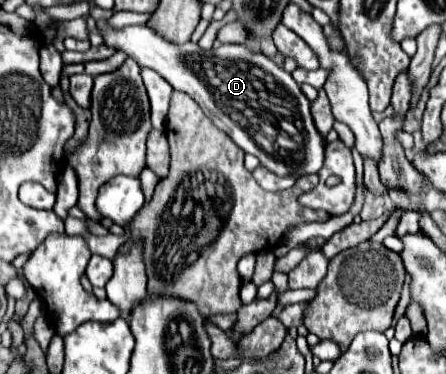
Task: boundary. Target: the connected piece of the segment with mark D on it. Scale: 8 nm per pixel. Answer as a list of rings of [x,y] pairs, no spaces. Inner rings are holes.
[[[105,18],[97,20],[97,28],[109,48],[125,52],[139,66],[157,70],[175,90],[189,94],[239,148],[257,156],[265,168],[281,176],[305,176],[321,170],[325,144],[313,126],[309,100],[293,76],[267,56],[249,54],[243,44],[221,44],[211,50],[201,50],[193,42],[173,44],[149,26],[113,28]],[[261,136],[269,140],[271,154],[263,150]]]

